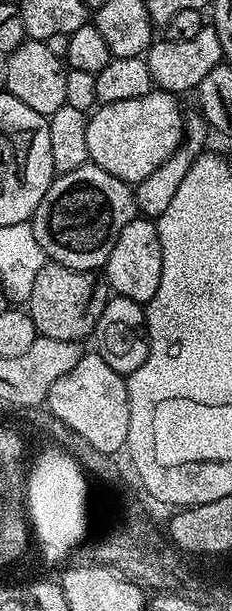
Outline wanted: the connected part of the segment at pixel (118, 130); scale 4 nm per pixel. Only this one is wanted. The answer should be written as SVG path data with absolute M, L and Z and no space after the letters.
M153 91L138 99L122 99L122 103L100 105L89 116L86 147L89 162L102 171L110 171L118 179L135 183L154 175L170 155L184 142L185 110L175 96Z

